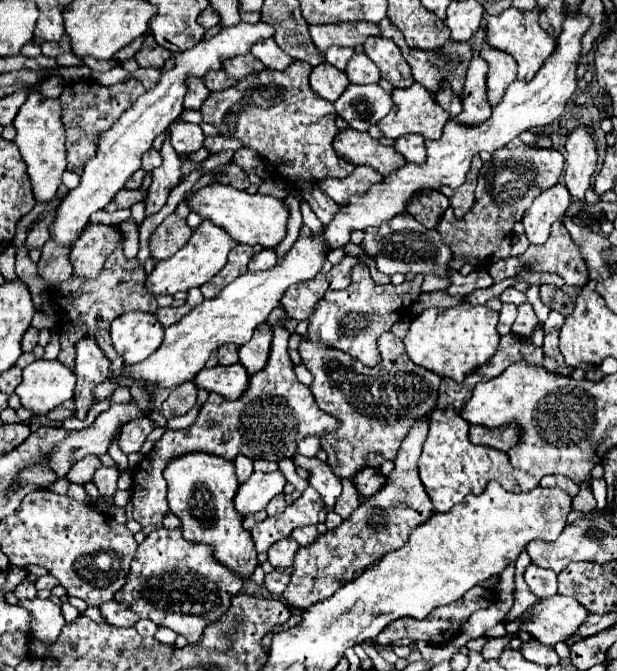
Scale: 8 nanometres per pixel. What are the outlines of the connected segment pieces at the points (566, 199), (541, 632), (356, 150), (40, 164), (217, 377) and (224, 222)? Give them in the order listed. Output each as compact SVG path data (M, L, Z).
M561 183L543 191L533 201L531 209L527 209L523 215L525 235L527 235L529 243L543 245L551 233L551 225L565 215L569 203L571 203L569 191Z
M553 595L553 597L539 599L533 607L529 607L521 615L521 631L527 631L539 643L545 643L545 645L551 645L553 647L555 643L565 641L567 637L571 637L573 631L579 629L579 625L585 619L587 619L587 609L579 607L579 603L575 603L575 599L561 597L561 595Z
M345 129L335 137L333 147L343 159L351 161L353 165L369 165L383 177L407 163L393 147L381 145L365 131L361 133L355 129Z
M29 91L27 101L21 105L15 121L17 129L15 145L19 147L23 161L27 163L27 173L33 185L33 195L37 201L51 201L61 185L61 175L65 171L65 129L61 123L61 101L47 99L41 91Z
M235 363L235 365L229 365L229 367L217 365L217 367L211 367L211 369L205 367L195 377L195 383L197 383L199 389L219 393L227 401L233 401L233 399L239 399L245 393L245 389L249 385L249 373L241 363Z
M211 183L197 191L189 199L191 211L199 213L203 219L211 219L219 227L223 227L231 237L235 237L239 243L245 245L261 245L275 249L287 235L287 219L289 219L289 207L271 195L261 193L247 193L233 187L219 187L219 183Z

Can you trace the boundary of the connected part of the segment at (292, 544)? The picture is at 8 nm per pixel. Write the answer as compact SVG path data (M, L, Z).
M291 537L281 539L279 543L275 543L275 547L271 547L269 555L269 563L279 569L279 567L291 567L293 565L293 557L299 551L299 543Z

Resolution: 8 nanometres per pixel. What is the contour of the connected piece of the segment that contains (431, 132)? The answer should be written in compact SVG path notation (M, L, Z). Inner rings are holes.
M413 83L409 89L393 89L393 99L395 107L377 125L385 137L397 139L409 133L423 135L425 139L441 137L449 115L421 83Z

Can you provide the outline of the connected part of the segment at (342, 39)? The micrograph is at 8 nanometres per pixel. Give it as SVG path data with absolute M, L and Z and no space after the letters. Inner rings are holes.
M355 21L355 23L331 23L331 25L311 25L309 27L313 43L325 53L331 45L339 47L357 47L363 45L367 37L381 35L379 27L369 21Z

